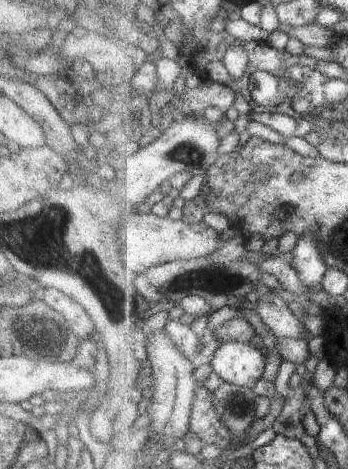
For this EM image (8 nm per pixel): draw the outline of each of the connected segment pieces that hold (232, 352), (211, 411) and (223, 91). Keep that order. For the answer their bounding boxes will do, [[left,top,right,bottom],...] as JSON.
[[210,341,265,389],[188,385,230,453],[184,79,235,114]]

